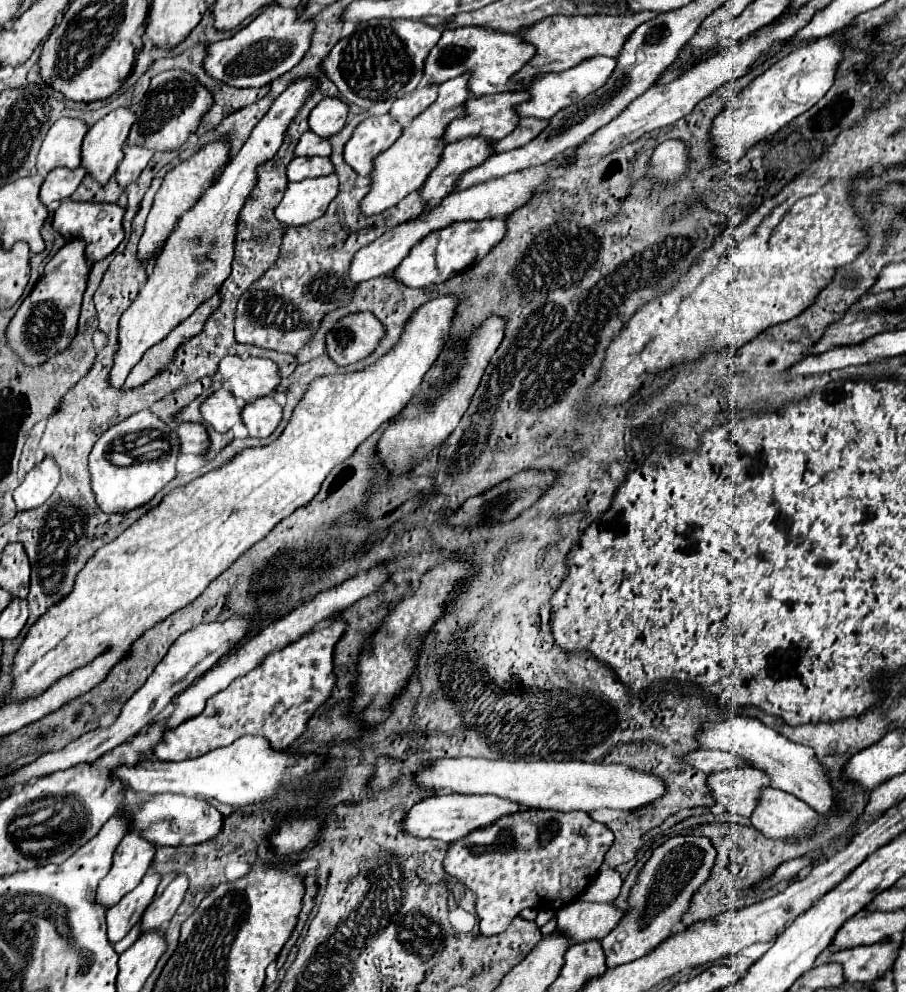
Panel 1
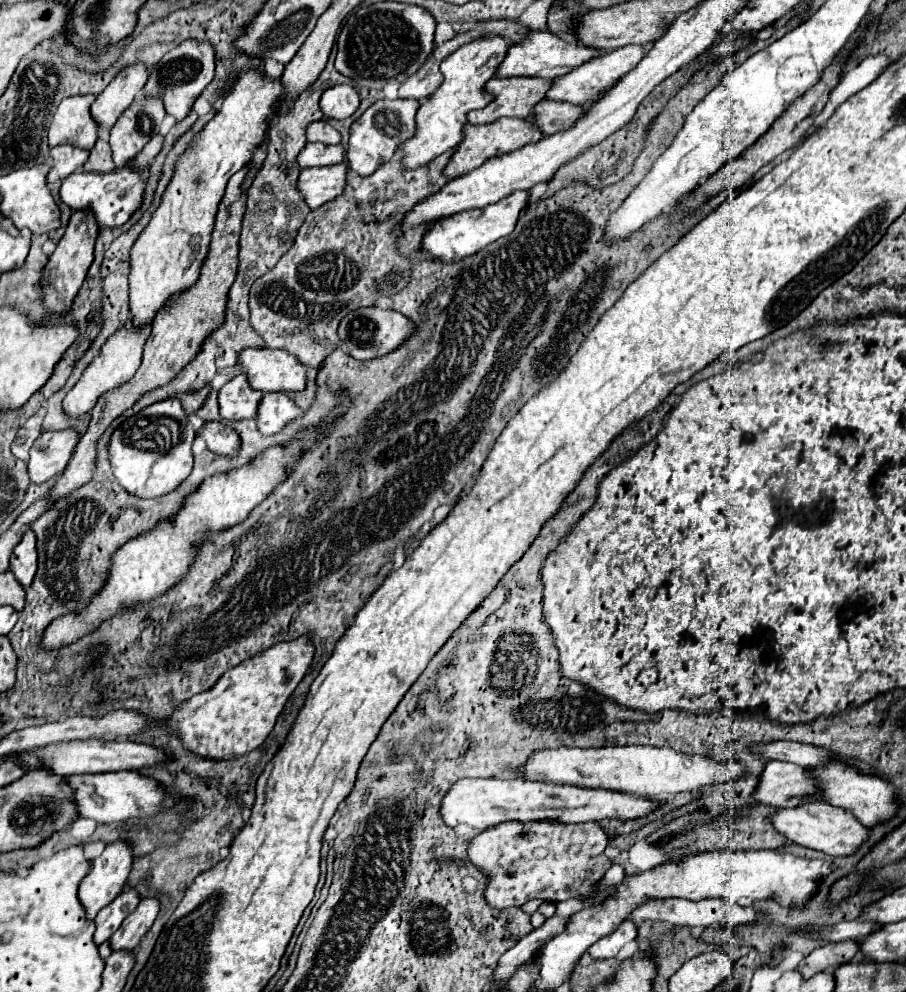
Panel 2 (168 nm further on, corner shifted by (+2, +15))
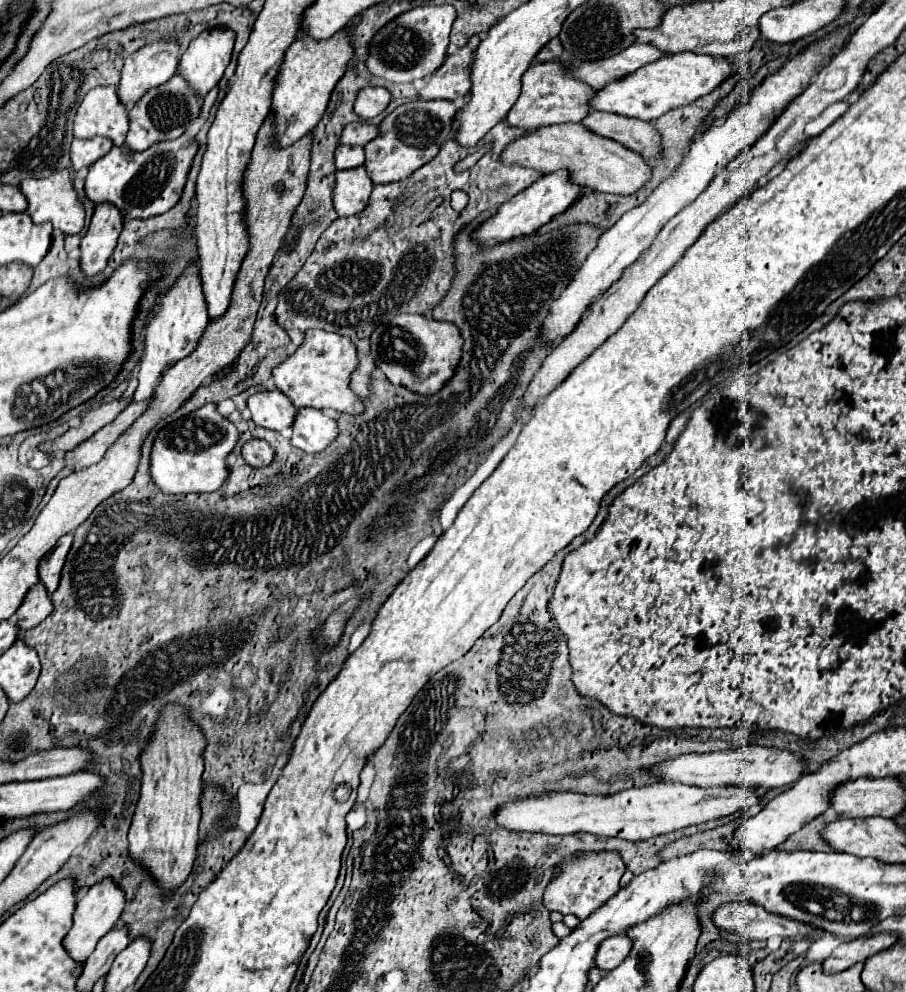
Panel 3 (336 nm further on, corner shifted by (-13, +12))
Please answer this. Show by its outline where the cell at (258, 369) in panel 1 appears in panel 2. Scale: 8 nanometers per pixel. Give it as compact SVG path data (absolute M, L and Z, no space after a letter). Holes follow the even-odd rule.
M246 348L240 354L240 366L248 368L248 382L254 390L294 394L294 392L302 392L306 388L306 366L298 360L298 356L290 354L288 350L270 350L270 348L254 350L254 348Z

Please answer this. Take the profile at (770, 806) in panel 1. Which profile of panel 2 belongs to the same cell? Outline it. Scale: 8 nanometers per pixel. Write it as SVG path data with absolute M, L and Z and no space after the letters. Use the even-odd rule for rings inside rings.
M806 802L804 806L798 808L788 808L788 810L778 810L772 816L772 824L774 828L784 834L786 838L790 838L794 844L812 848L812 850L820 850L826 854L834 854L834 856L850 856L856 854L858 848L868 840L870 830L866 826L862 826L856 816L852 816L852 812L824 804L824 802Z

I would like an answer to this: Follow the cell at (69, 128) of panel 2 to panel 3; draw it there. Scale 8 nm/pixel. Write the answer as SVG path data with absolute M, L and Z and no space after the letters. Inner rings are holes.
M95 87L81 101L75 115L75 137L93 139L107 137L121 147L129 129L125 107L117 99L117 87Z

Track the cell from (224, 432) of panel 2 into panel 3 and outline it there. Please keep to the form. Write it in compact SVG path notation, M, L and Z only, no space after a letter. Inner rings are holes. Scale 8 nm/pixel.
M257 437L249 439L249 441L243 445L241 455L243 455L245 463L251 465L251 467L265 467L265 465L269 465L269 461L273 459L273 451L271 451L269 443L263 441L263 439L257 439Z

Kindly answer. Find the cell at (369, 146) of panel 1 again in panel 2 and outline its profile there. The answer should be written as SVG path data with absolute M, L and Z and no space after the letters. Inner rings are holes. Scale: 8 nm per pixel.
M378 100L376 104L372 104L350 128L350 144L348 144L348 152L346 158L350 162L350 168L360 174L360 176L368 176L372 172L376 172L376 168L380 168L380 164L388 162L394 152L398 150L398 146L404 140L410 140L416 134L416 110L418 110L420 102L418 100Z

